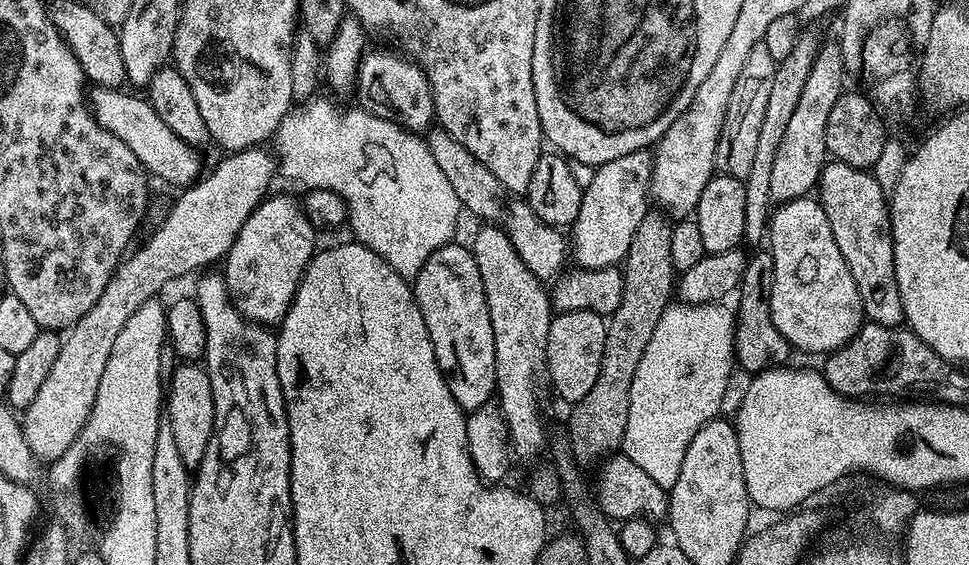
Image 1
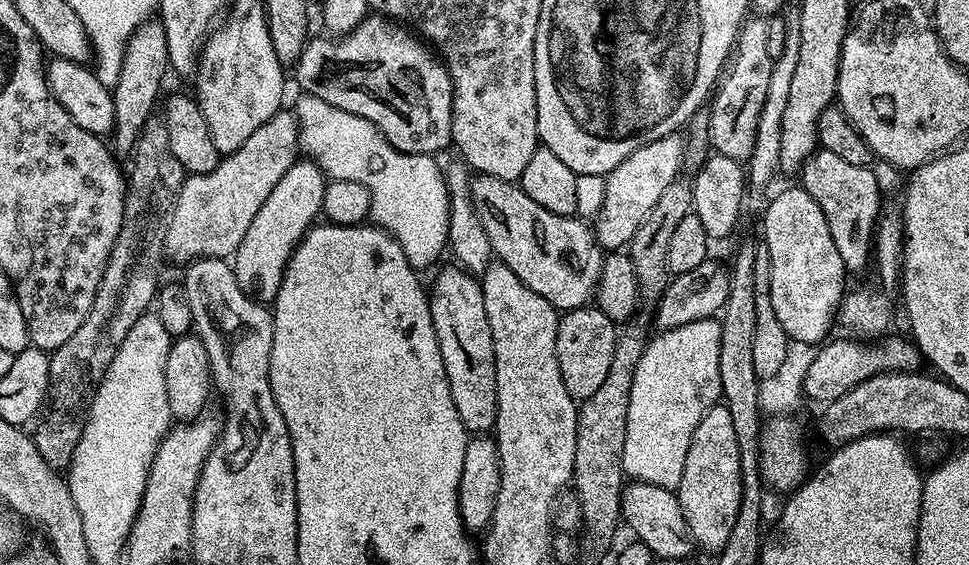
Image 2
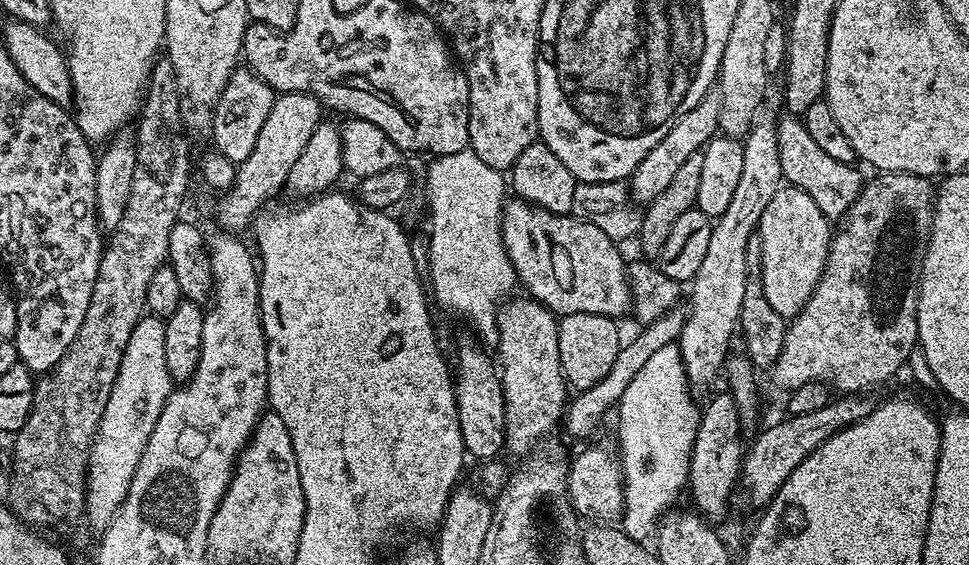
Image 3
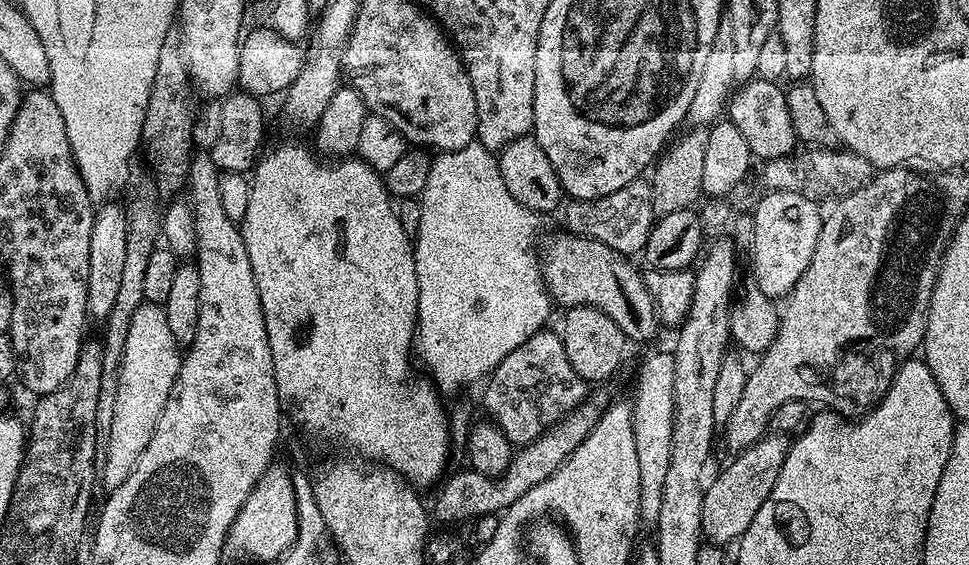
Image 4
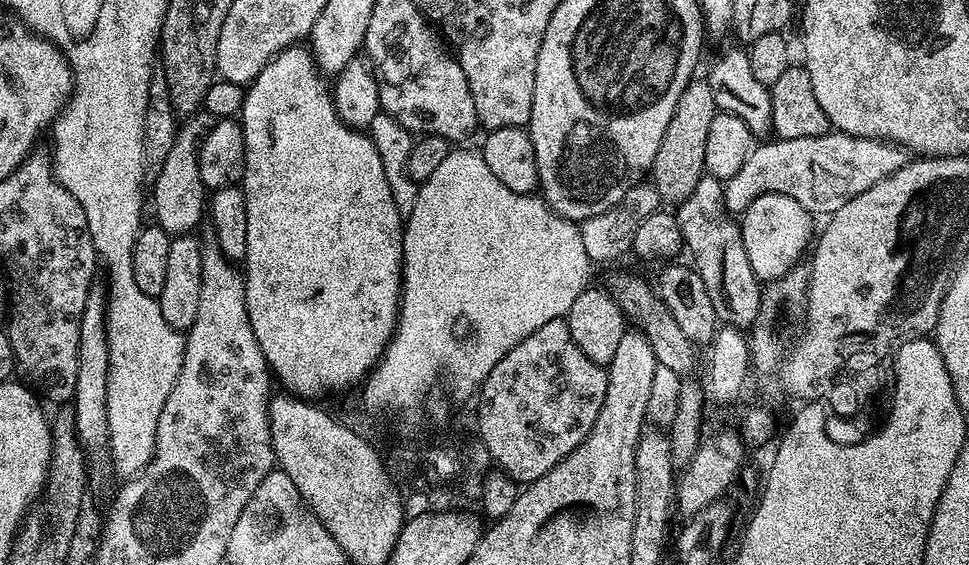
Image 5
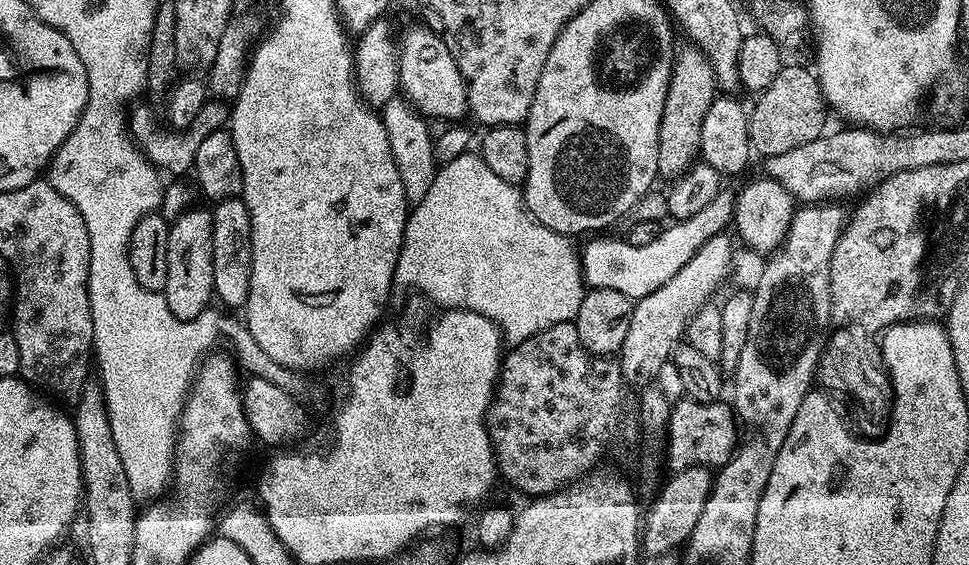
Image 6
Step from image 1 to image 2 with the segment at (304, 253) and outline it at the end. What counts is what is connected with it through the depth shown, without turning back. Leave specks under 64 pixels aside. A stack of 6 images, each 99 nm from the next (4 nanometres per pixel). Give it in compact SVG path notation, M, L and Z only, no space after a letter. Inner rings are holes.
M307 158L297 159L279 179L254 220L250 222L241 245L230 260L238 278L238 286L242 286L242 290L249 296L261 302L275 301L282 286L284 267L288 265L292 251L300 245L300 239L317 223L321 215L323 192L328 183L323 170Z

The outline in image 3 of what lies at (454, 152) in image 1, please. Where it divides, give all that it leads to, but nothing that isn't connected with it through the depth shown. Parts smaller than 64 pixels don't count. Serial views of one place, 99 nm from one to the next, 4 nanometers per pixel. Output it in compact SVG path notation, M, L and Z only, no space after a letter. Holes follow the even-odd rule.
M508 198L504 201L504 211L500 214L500 229L502 230L502 242L506 246L506 254L510 258L510 262L514 266L517 281L519 285L528 290L527 295L538 301L544 308L550 309L553 315L557 317L569 316L570 314L586 313L586 314L602 314L603 316L611 316L613 318L620 318L620 315L627 315L631 309L632 294L629 290L626 256L620 253L621 245L617 241L612 240L606 234L592 224L584 223L577 220L575 216L569 214L566 216L559 216L545 208L539 208L536 204L527 204L525 200L519 198Z

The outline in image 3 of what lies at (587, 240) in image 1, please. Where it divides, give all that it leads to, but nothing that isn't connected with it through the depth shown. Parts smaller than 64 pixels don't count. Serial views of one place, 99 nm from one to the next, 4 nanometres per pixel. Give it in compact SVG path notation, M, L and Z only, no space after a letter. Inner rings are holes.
M710 90L689 112L684 112L676 119L670 134L666 134L666 138L662 138L662 142L658 142L658 146L654 146L654 150L650 150L650 154L646 154L646 158L642 158L642 162L632 172L630 195L633 201L652 201L670 186L670 182L673 181L678 168L692 154L701 151L704 145L720 132L720 123L718 122L720 110L722 110L720 93L716 90Z

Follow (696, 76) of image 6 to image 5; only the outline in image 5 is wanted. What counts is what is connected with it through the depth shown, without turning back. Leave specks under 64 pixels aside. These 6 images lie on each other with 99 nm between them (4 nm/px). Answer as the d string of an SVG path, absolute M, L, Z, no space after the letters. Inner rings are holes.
M693 79L686 90L682 90L682 98L678 98L678 106L674 106L674 118L670 118L666 134L662 134L658 154L654 154L650 169L650 183L657 188L661 201L679 202L686 199L706 175L706 137L717 111L714 94L710 94L707 79Z

